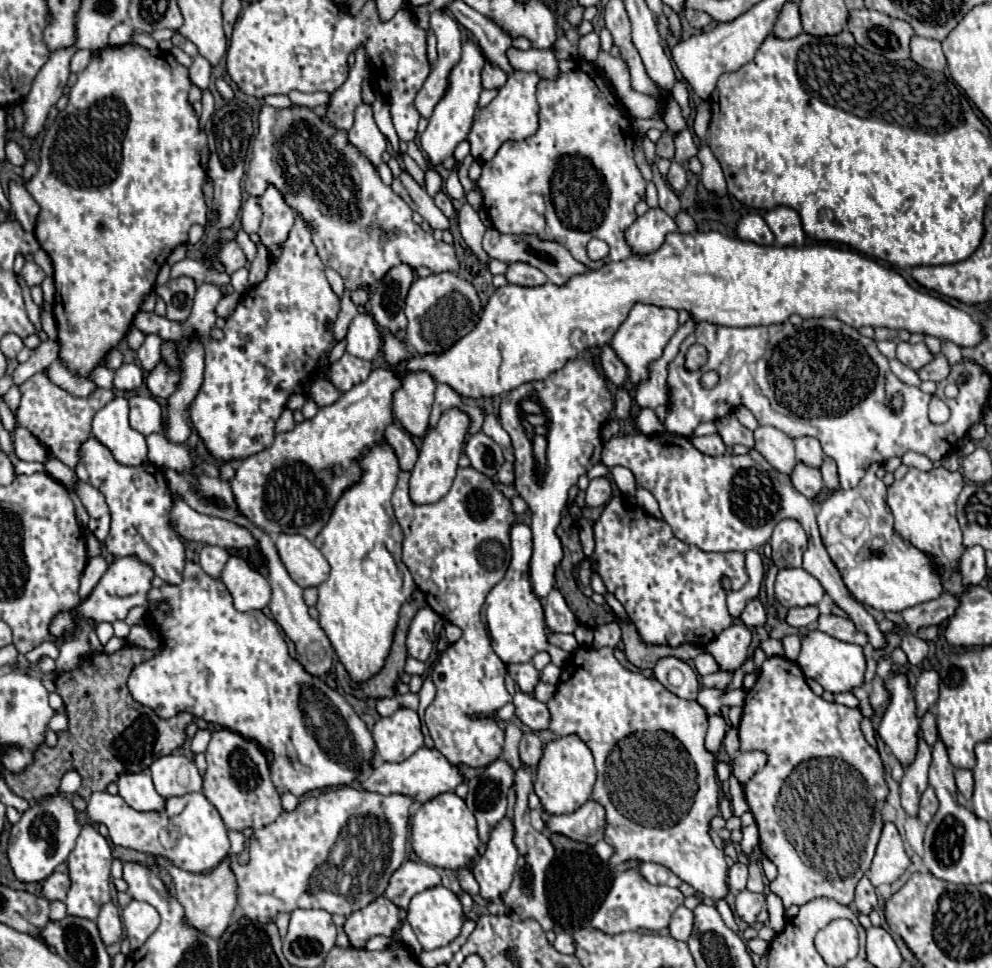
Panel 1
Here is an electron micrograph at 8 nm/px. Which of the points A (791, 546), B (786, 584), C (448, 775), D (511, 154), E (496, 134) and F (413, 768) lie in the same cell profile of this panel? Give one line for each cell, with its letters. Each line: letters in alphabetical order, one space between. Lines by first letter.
A
B
C F
D
E

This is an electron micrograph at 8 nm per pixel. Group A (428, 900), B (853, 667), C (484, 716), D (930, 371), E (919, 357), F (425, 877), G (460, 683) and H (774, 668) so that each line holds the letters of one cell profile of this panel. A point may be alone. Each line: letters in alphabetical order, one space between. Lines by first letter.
A
B
C G
D
E
F
H

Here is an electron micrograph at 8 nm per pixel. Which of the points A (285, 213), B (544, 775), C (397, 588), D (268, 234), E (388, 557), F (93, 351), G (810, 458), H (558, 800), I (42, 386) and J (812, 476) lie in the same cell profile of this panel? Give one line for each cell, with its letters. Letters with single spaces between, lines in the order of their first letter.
A D
B H
C E
F
G
I
J

